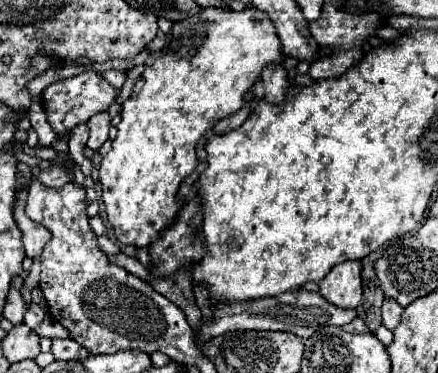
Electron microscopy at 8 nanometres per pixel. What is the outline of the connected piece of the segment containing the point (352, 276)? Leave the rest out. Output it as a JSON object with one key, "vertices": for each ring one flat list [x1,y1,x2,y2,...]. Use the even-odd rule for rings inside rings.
{"vertices":[[348,260,336,264,328,276,320,280,320,296,330,304,352,310,362,300,362,280,360,280,360,262]]}

